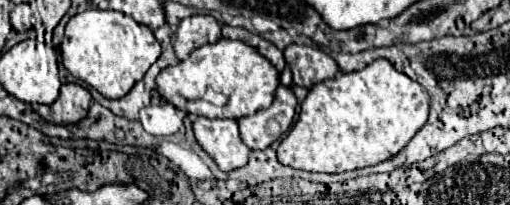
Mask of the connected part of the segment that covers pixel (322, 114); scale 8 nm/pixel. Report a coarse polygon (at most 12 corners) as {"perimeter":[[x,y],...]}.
{"perimeter":[[389,61],[309,89],[283,165],[343,173],[397,155],[429,95]]}

